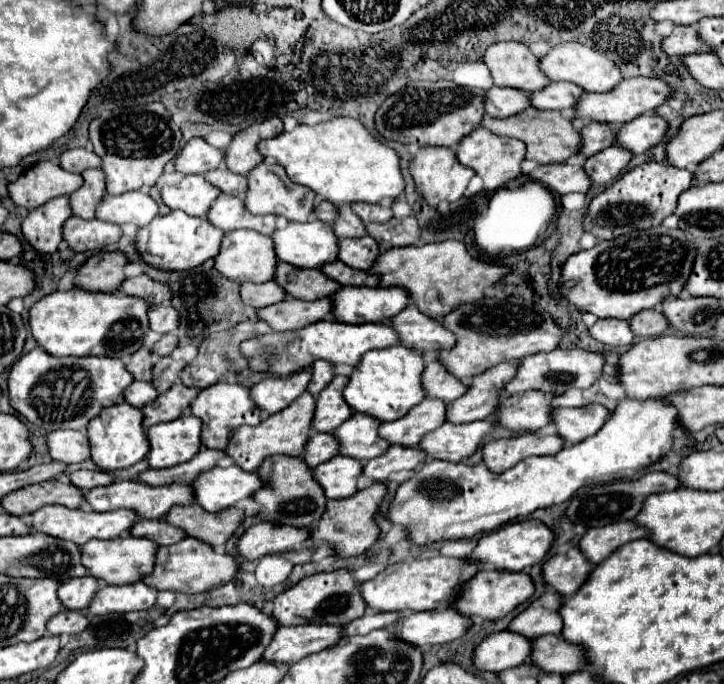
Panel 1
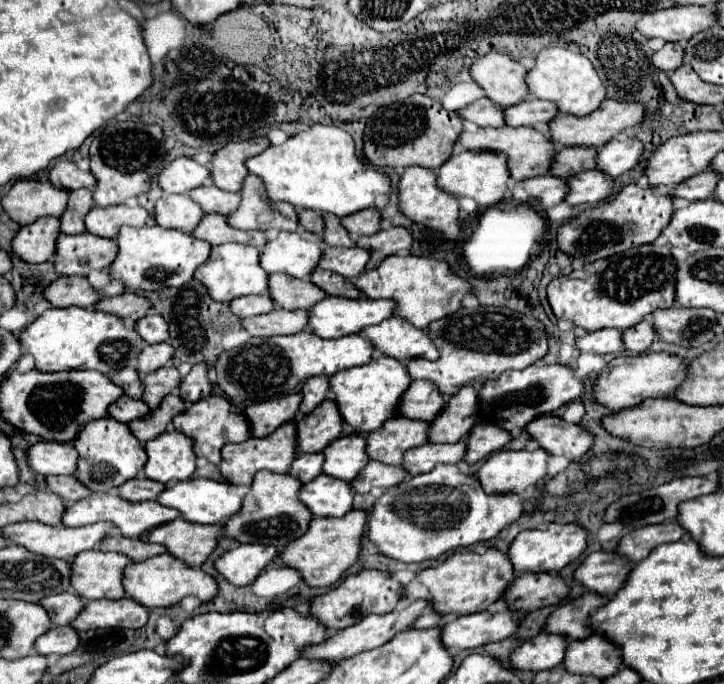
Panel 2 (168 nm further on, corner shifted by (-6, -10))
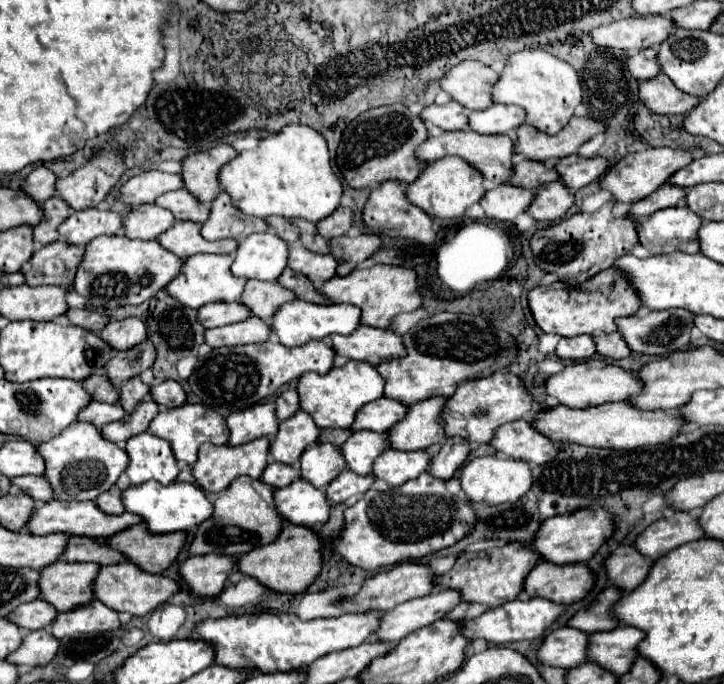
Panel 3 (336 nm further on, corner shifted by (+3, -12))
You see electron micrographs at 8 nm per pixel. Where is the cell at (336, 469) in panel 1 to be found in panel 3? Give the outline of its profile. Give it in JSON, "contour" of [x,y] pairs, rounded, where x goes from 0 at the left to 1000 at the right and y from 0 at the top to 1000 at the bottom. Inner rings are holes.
{"contour":[[[409,702],[401,711],[381,716],[378,737],[392,760],[414,769],[448,766],[456,754],[456,737],[448,719],[420,702]]]}

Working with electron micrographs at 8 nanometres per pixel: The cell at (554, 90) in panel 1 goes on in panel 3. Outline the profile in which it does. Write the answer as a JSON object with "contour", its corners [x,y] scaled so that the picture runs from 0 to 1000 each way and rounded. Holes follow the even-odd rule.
{"contour":[[[682,152],[671,161],[649,164],[649,187],[663,196],[702,196],[710,199],[713,187],[724,181],[724,161],[699,152]]]}

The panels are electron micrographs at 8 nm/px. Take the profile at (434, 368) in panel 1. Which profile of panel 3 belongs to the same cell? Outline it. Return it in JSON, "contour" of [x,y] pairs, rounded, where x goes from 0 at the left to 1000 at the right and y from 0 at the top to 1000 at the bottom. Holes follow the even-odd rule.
{"contour":[[[522,582],[517,588],[508,588],[492,608],[492,617],[486,620],[486,629],[539,629],[550,614],[555,614],[564,605],[564,594],[541,585],[541,582]]]}

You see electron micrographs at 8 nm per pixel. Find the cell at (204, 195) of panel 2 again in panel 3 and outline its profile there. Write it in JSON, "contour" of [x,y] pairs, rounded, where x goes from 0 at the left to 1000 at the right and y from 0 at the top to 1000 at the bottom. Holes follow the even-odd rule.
{"contour":[[[257,275],[221,287],[215,292],[215,298],[238,307],[243,322],[265,322],[273,327],[282,327],[287,322],[287,310],[290,310],[290,298],[276,298],[276,292],[271,292]]]}

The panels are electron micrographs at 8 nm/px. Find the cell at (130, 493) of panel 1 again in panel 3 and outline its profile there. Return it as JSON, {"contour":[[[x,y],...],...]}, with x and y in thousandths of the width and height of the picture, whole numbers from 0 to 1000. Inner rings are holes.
{"contour":[[[69,731],[61,737],[52,737],[44,757],[36,766],[36,775],[52,784],[61,781],[72,781],[72,778],[94,778],[97,784],[127,784],[127,787],[152,787],[160,778],[169,778],[171,772],[180,772],[185,766],[196,763],[191,754],[182,754],[182,749],[171,749],[163,754],[138,749],[138,743],[133,743],[130,734],[116,734],[116,737],[88,737],[83,731]]]}

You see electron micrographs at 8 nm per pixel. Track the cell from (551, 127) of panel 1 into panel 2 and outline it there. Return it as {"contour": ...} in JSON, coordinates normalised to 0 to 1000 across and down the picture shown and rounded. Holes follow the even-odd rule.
{"contour":[[[662,187],[656,196],[651,193],[637,193],[631,202],[631,211],[640,219],[673,219],[673,222],[692,222],[700,228],[700,243],[703,254],[709,263],[725,263],[725,260],[739,260],[747,254],[756,254],[761,234],[764,234],[764,211],[758,202],[739,187]]]}

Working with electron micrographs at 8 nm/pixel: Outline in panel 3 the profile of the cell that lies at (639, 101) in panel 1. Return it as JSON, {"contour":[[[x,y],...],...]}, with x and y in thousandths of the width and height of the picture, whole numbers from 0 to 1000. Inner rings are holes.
{"contour":[[[793,170],[771,196],[740,193],[732,181],[715,187],[715,205],[710,213],[713,225],[727,225],[735,234],[762,234],[793,225],[820,196],[834,196],[834,181],[812,170]]]}

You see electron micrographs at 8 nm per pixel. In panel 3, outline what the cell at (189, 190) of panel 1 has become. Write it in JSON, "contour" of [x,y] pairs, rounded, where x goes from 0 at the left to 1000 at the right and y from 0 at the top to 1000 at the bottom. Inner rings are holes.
{"contour":[[[210,295],[210,298],[193,298],[182,304],[182,310],[171,319],[171,336],[177,348],[215,351],[240,325],[243,319],[238,316],[238,310]]]}

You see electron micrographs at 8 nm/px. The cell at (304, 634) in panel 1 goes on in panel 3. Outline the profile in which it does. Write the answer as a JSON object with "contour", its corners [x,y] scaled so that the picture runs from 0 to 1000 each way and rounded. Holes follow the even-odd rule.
{"contour":[[[601,858],[593,868],[552,883],[525,901],[525,915],[517,924],[519,936],[547,942],[566,924],[591,915],[610,904],[619,892],[635,883],[630,863]]]}

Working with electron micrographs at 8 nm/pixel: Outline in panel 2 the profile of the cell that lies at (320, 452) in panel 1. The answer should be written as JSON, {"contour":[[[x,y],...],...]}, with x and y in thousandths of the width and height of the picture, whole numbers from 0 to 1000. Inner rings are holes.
{"contour":[[[413,664],[405,678],[399,681],[396,693],[410,699],[416,708],[438,699],[438,693],[443,693],[443,681],[446,681],[446,664]]]}

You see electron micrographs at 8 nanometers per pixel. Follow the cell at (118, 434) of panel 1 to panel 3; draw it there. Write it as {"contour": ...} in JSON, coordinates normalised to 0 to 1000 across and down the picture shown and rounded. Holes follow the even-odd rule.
{"contour":[[[122,617],[94,623],[83,637],[55,649],[52,661],[64,673],[61,699],[72,708],[77,731],[133,731],[133,725],[160,708],[177,681],[177,664],[138,637],[138,629]]]}

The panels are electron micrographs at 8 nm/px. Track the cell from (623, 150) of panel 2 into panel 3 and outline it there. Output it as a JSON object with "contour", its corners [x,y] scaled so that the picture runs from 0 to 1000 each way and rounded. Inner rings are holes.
{"contour":[[[790,225],[782,231],[773,231],[768,237],[768,249],[773,251],[773,263],[787,275],[787,278],[801,278],[812,272],[815,266],[831,260],[840,249],[840,234],[831,228],[801,228]]]}

